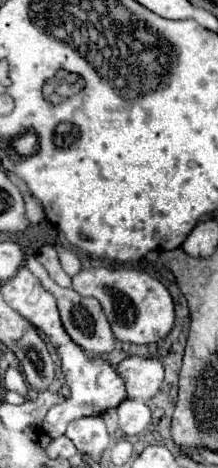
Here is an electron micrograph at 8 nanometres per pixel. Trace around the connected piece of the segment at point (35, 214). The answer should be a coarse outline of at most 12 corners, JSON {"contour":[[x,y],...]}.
{"contour":[[25,195],[27,217],[33,223],[45,219],[41,203],[31,195]]}

